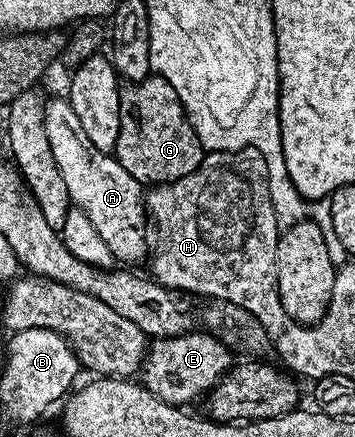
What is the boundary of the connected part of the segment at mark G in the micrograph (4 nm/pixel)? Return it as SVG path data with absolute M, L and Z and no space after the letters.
M148 75L143 81L127 83L119 91L120 134L116 134L113 156L138 180L142 186L171 184L184 174L192 174L202 165L204 149L190 117L172 90L172 86L162 76Z

